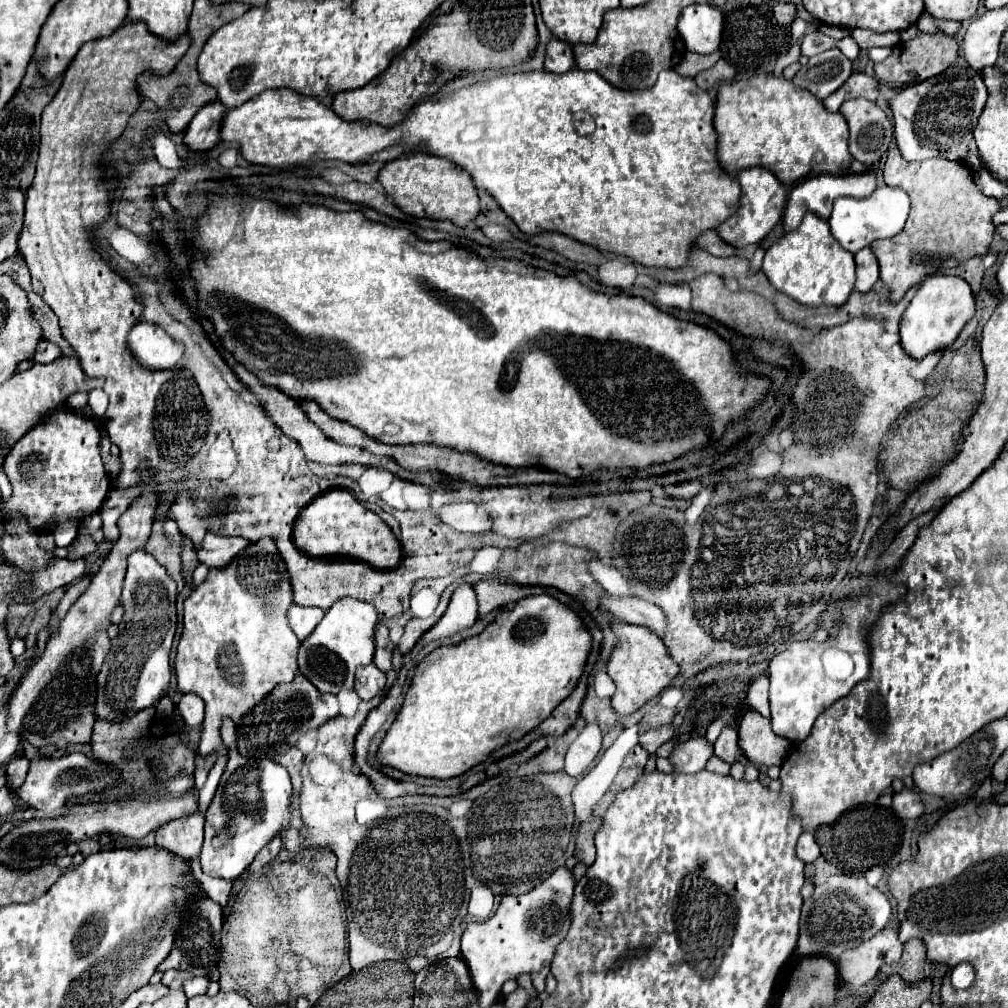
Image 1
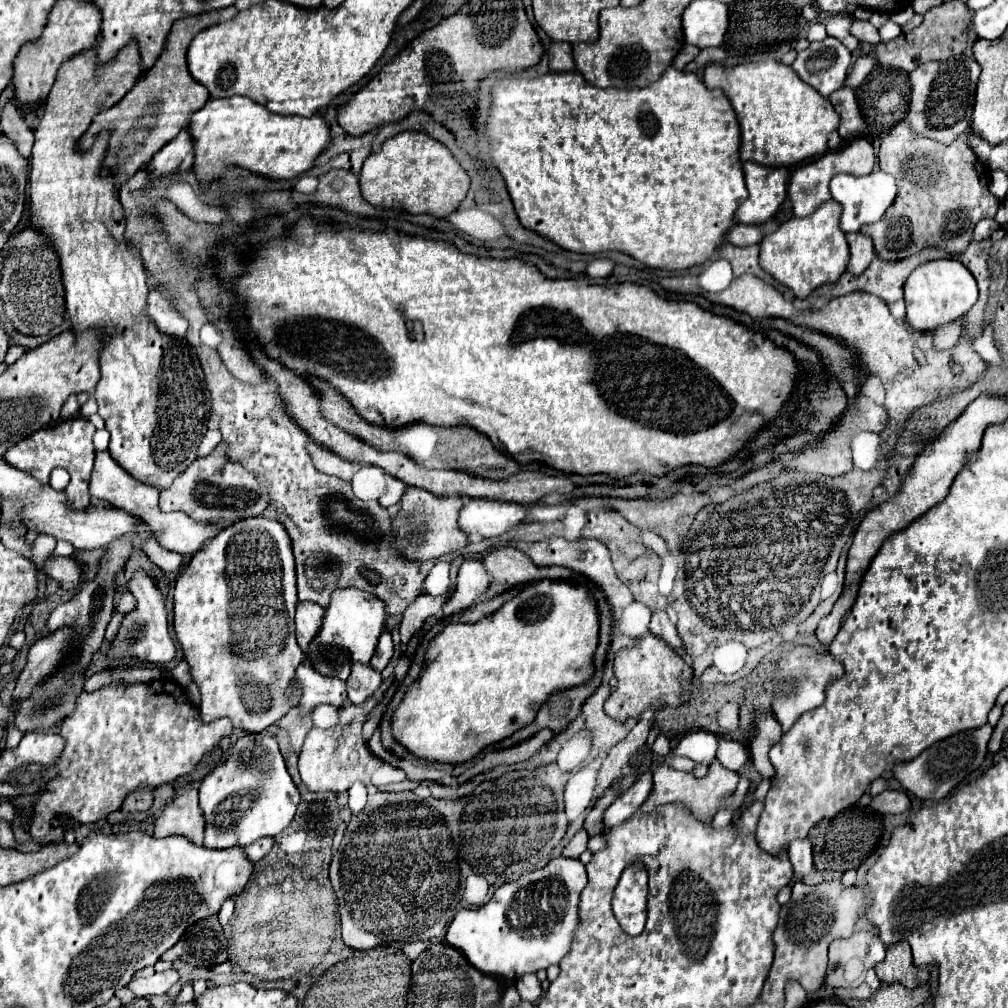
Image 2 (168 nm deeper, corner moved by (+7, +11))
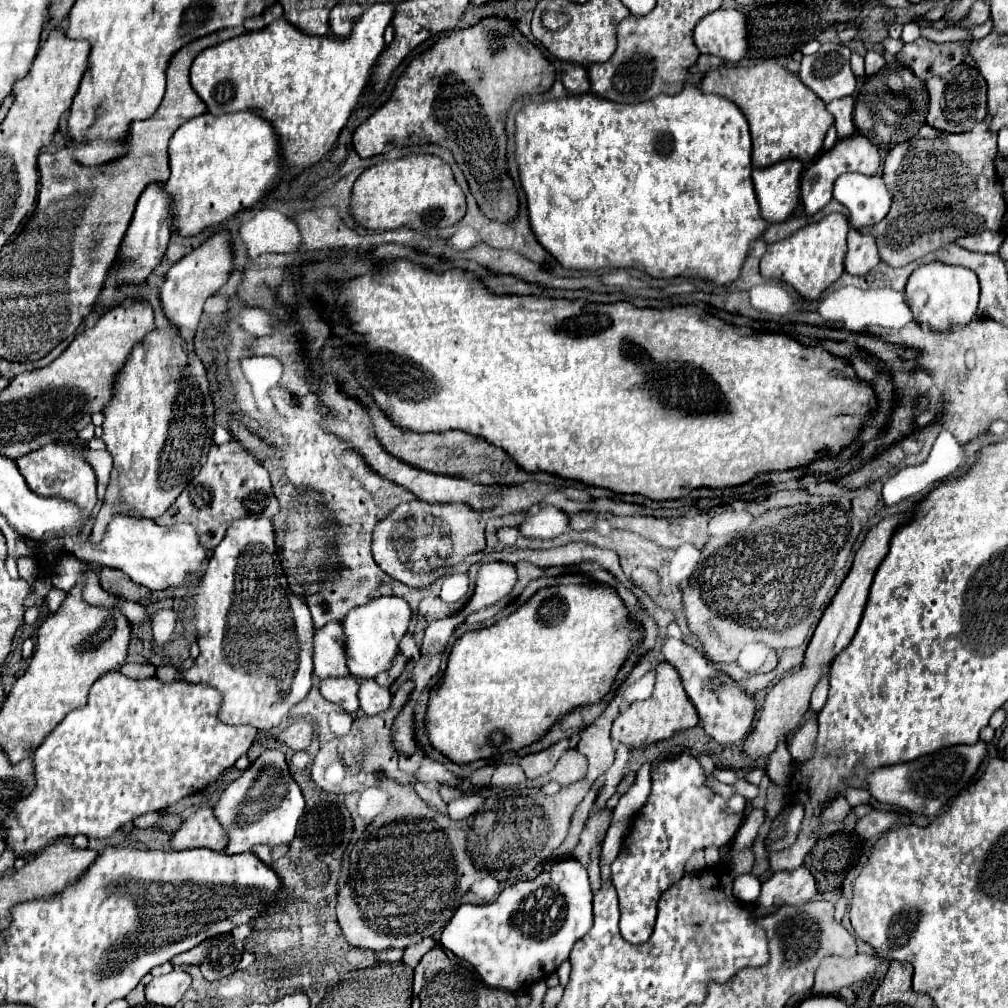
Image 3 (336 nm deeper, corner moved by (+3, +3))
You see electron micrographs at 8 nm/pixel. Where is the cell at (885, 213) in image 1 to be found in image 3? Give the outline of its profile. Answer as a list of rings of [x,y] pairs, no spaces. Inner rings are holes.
[[[844,174],[834,184],[834,198],[848,208],[850,226],[860,230],[878,224],[890,210],[892,194],[884,186],[880,174]]]

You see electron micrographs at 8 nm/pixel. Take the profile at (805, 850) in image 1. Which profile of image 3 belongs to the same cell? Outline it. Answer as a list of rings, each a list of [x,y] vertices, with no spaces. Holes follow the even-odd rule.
[[[802,864],[792,872],[776,872],[772,878],[768,878],[762,886],[756,904],[764,908],[772,908],[780,904],[796,906],[812,900],[814,894],[816,894],[814,876]]]

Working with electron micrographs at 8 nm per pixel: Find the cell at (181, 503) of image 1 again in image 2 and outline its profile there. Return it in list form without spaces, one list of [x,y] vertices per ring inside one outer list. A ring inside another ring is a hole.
[[[220,442],[208,456],[194,460],[194,464],[184,470],[168,490],[160,492],[158,508],[162,512],[184,512],[196,522],[222,524],[228,520],[242,520],[248,516],[260,516],[268,508],[268,488],[266,484],[246,470],[242,464],[228,460],[228,444]]]

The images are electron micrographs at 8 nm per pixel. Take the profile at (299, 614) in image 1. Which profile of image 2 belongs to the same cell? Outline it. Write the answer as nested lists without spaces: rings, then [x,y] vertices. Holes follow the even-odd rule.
[[[300,602],[296,608],[296,636],[298,636],[298,644],[300,648],[308,654],[308,646],[310,642],[316,638],[316,634],[320,632],[322,626],[322,618],[324,618],[324,608],[316,606],[316,604],[308,604],[308,602]]]

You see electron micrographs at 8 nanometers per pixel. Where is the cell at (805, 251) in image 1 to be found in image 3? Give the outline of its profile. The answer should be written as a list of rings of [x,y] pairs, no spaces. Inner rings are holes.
[[[828,214],[820,222],[804,226],[800,232],[792,236],[768,244],[766,254],[760,260],[760,272],[764,278],[782,280],[792,286],[802,298],[818,300],[820,294],[836,282],[844,272],[844,256],[846,256],[846,234],[848,234],[848,218],[844,214]]]

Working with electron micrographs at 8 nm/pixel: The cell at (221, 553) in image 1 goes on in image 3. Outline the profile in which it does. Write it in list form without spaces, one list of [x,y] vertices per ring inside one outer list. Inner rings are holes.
[[[88,450],[86,460],[92,464],[98,480],[98,500],[104,502],[104,492],[110,482],[110,470],[112,470],[112,456],[108,450]]]

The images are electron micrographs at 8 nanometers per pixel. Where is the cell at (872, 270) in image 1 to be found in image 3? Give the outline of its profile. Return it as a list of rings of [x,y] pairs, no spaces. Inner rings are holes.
[[[858,230],[848,232],[848,254],[844,268],[848,274],[864,276],[880,264],[880,256],[876,250],[876,240],[868,234],[860,234]]]

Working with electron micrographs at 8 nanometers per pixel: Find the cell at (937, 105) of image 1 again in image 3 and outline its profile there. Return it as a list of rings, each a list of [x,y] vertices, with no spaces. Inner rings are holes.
[[[958,64],[944,78],[942,76],[930,78],[926,82],[926,90],[930,96],[926,124],[940,132],[952,132],[952,134],[970,132],[974,128],[974,124],[978,124],[980,120],[986,118],[986,82],[984,82],[980,70],[974,66]]]

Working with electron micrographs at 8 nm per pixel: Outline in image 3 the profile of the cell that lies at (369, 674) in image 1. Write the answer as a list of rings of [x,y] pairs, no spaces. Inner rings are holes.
[[[368,678],[368,680],[362,680],[358,698],[360,698],[360,710],[368,716],[374,716],[374,714],[380,714],[380,712],[388,710],[392,694],[390,694],[388,688],[378,686],[376,680]]]

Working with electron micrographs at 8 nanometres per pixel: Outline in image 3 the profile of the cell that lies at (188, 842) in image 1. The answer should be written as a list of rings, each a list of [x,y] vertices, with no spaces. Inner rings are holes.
[[[202,806],[198,808],[188,820],[182,822],[182,826],[172,832],[170,846],[176,850],[184,848],[210,848],[210,850],[222,850],[226,846],[226,832],[222,830],[220,822],[216,822],[212,808]]]

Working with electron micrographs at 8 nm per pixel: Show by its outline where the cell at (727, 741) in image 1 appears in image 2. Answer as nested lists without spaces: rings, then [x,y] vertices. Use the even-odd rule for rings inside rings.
[[[720,738],[720,744],[718,744],[718,760],[728,770],[740,772],[748,764],[750,758],[748,758],[748,750],[740,742],[734,742],[734,740],[728,740],[728,738]]]

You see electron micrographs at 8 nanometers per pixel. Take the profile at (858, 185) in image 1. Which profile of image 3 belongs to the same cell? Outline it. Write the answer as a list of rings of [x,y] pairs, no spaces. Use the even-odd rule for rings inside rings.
[[[854,134],[850,138],[838,140],[836,146],[828,152],[824,152],[802,176],[802,184],[800,184],[800,192],[802,192],[802,202],[804,202],[804,210],[808,216],[814,216],[818,210],[822,210],[830,200],[832,200],[832,184],[834,180],[844,174],[844,172],[860,172],[866,176],[876,174],[880,166],[880,154],[878,148],[862,134]]]

